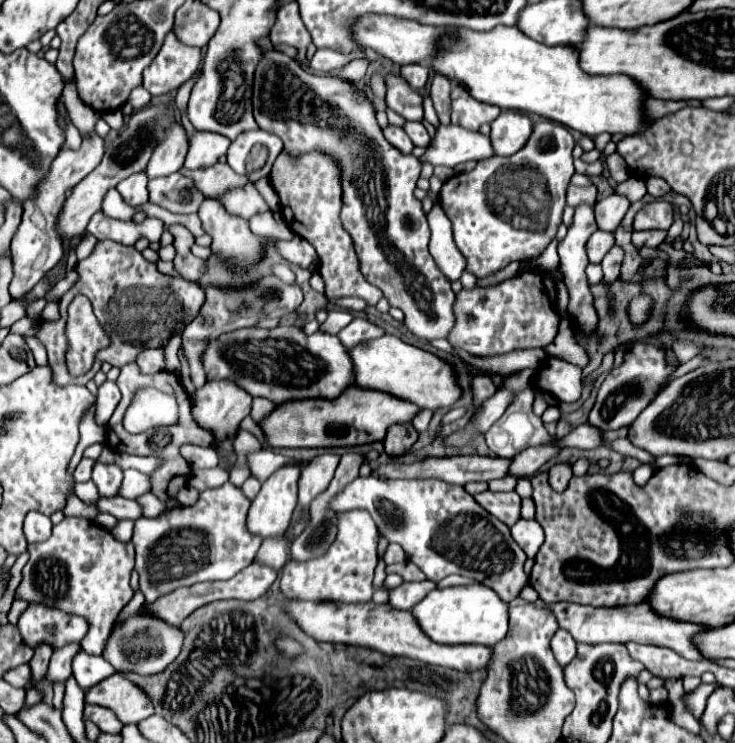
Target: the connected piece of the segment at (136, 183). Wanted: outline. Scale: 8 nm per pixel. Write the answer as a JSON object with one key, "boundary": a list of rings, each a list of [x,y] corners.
{"boundary":[[[137,173],[137,175],[127,177],[125,181],[121,181],[117,185],[117,191],[123,195],[123,199],[129,205],[133,205],[133,207],[143,205],[149,199],[149,193],[147,193],[147,175],[145,173]]]}

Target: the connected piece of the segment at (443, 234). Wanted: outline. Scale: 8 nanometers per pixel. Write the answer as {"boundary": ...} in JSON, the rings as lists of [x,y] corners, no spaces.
{"boundary":[[[435,205],[431,209],[427,219],[429,219],[429,227],[431,227],[429,251],[431,251],[437,267],[449,277],[449,281],[455,281],[465,271],[467,261],[453,241],[451,223],[439,205]]]}

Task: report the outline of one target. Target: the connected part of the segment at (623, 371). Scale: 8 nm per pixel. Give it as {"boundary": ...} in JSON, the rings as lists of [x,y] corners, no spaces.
{"boundary":[[[635,345],[631,351],[625,353],[623,365],[613,369],[601,383],[595,407],[591,409],[591,415],[589,415],[589,423],[603,431],[631,425],[637,419],[637,415],[655,399],[655,395],[661,391],[663,381],[671,373],[673,369],[667,365],[663,349],[657,349],[653,345]]]}

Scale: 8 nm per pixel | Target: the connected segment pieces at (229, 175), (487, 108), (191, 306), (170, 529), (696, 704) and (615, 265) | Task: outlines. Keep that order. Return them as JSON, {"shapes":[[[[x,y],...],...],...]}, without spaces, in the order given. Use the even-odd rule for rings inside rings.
{"shapes":[[[[215,163],[211,167],[197,169],[197,171],[183,169],[181,173],[189,175],[197,183],[197,187],[201,187],[201,191],[213,199],[217,199],[227,189],[233,189],[233,187],[247,183],[247,179],[243,175],[237,175],[227,163]]],[[[455,85],[451,91],[451,99],[453,99],[453,113],[451,113],[451,123],[453,125],[461,125],[465,129],[477,131],[483,123],[491,123],[497,119],[497,115],[501,113],[499,107],[489,105],[489,103],[481,103],[477,99],[473,99],[465,87]]],[[[99,241],[93,249],[93,253],[79,261],[75,267],[79,279],[75,285],[59,299],[59,319],[57,321],[41,321],[39,331],[35,333],[35,339],[47,349],[49,367],[53,373],[53,383],[57,385],[85,385],[93,379],[93,375],[101,369],[101,363],[107,361],[113,367],[123,367],[127,363],[133,363],[135,357],[143,349],[163,347],[173,335],[179,335],[201,311],[205,303],[205,291],[193,283],[185,281],[181,277],[163,275],[157,271],[155,263],[147,261],[135,247],[121,245],[117,241]],[[75,295],[85,295],[91,305],[97,321],[105,329],[107,337],[111,339],[109,347],[101,349],[95,355],[93,367],[81,375],[71,377],[65,367],[65,313],[67,305]]],[[[225,483],[217,489],[203,491],[195,505],[181,507],[181,511],[169,511],[169,515],[155,519],[139,517],[131,541],[137,553],[135,569],[145,599],[153,603],[183,585],[231,579],[251,565],[261,539],[245,531],[249,505],[239,487]]],[[[701,683],[695,691],[685,693],[685,695],[681,697],[681,701],[683,701],[683,705],[699,719],[699,717],[703,715],[703,711],[705,711],[705,703],[707,703],[709,695],[715,691],[715,687],[717,687],[717,683],[713,683],[713,685]]],[[[615,245],[607,255],[605,259],[601,261],[601,267],[603,267],[603,287],[609,289],[611,283],[615,283],[619,279],[619,267],[621,267],[621,259],[623,259],[623,251]]]]}

